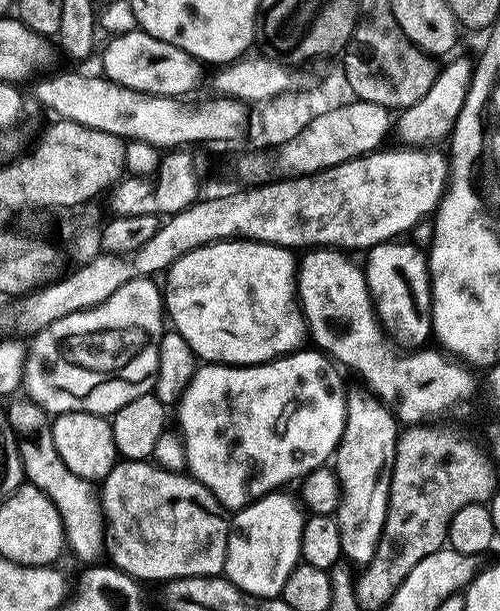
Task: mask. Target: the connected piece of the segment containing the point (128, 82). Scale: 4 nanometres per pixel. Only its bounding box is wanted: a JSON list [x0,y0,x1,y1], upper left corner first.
[102,28,201,98]

